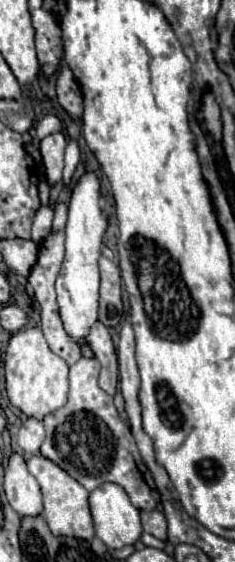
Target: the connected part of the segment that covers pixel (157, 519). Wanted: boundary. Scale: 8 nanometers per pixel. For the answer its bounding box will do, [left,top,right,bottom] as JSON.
[141,511,167,539]

